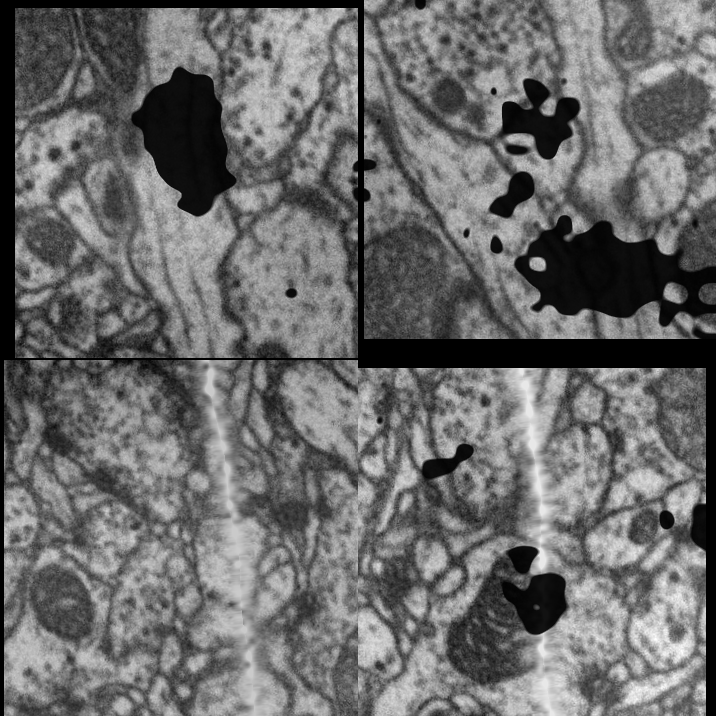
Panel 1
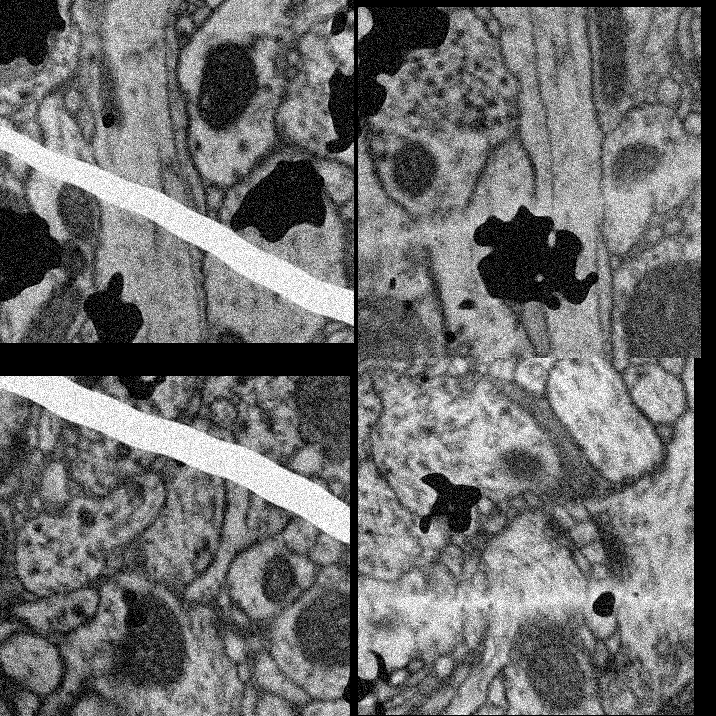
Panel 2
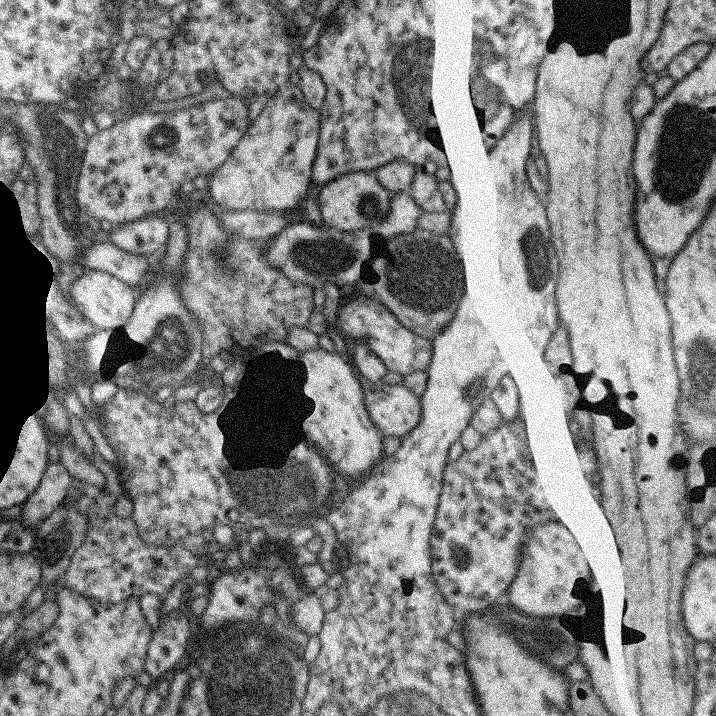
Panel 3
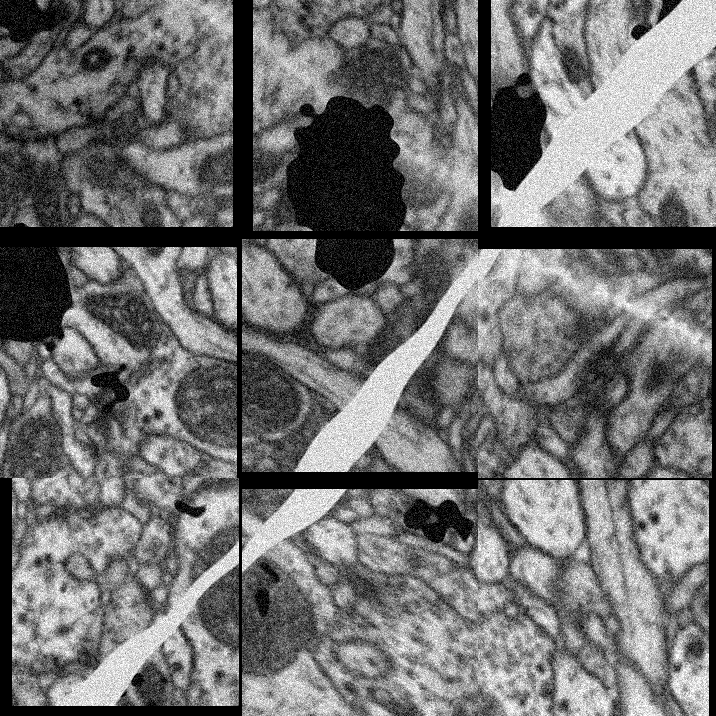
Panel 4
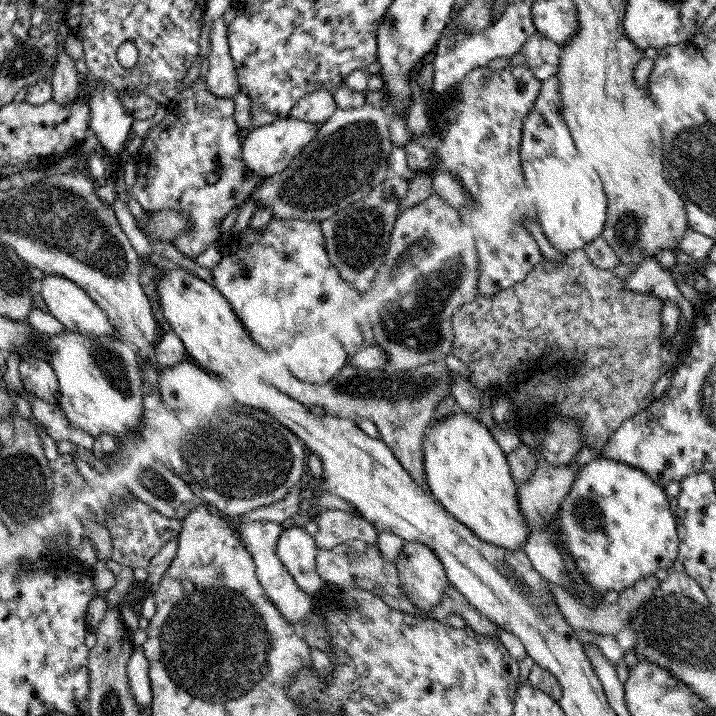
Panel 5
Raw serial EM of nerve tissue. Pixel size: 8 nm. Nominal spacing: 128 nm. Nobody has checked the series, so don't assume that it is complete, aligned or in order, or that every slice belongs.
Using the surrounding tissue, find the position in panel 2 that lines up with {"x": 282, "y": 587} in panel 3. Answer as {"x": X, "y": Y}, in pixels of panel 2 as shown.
{"x": 557, "y": 576}

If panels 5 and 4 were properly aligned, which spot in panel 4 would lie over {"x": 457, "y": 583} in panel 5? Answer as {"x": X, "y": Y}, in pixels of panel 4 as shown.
{"x": 507, "y": 581}

